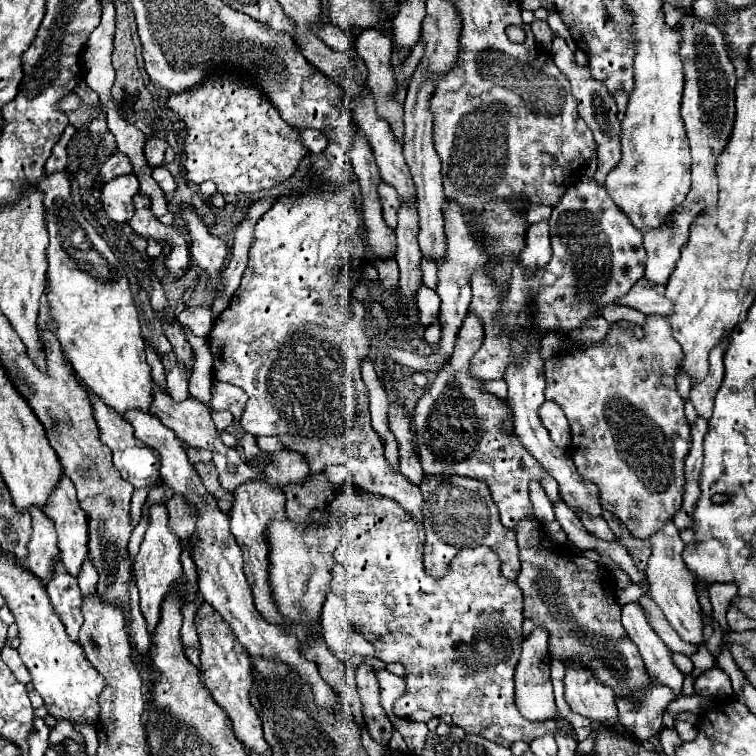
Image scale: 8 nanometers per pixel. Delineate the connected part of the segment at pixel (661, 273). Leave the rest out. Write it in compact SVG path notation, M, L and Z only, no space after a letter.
M685 208L685 212L677 212L677 220L673 220L673 228L659 228L643 234L643 246L647 250L647 270L645 278L655 284L667 284L671 272L675 270L675 264L681 254L681 246L687 244L689 238L689 224L697 216L697 208Z

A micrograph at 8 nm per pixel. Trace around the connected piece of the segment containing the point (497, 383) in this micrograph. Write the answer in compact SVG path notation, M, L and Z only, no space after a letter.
M503 379L486 381L483 384L483 390L497 395L500 398L505 398L507 395L507 384Z

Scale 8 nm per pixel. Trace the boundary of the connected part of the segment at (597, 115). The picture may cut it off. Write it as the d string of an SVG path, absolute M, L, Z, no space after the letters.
M557 38L553 40L553 60L557 64L557 68L569 78L571 82L571 94L573 98L577 100L577 110L579 110L579 116L587 122L587 126L591 128L593 136L595 136L595 142L597 142L597 172L595 172L595 180L599 184L605 182L605 176L609 174L609 170L621 160L621 122L617 118L617 106L615 106L615 100L613 96L609 96L607 88L601 86L597 80L591 78L591 72L587 66L579 66L575 62L575 56L573 56L573 50L565 44L563 38Z

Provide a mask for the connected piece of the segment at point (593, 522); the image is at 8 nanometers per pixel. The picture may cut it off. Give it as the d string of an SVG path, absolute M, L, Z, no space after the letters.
M579 516L581 518L581 522L583 522L583 526L587 528L587 532L591 534L591 536L597 536L597 538L601 538L601 540L609 540L609 542L615 542L617 538L615 538L615 534L611 532L611 528L607 526L607 522L601 518L601 516L597 516L597 518L593 518L593 516Z

